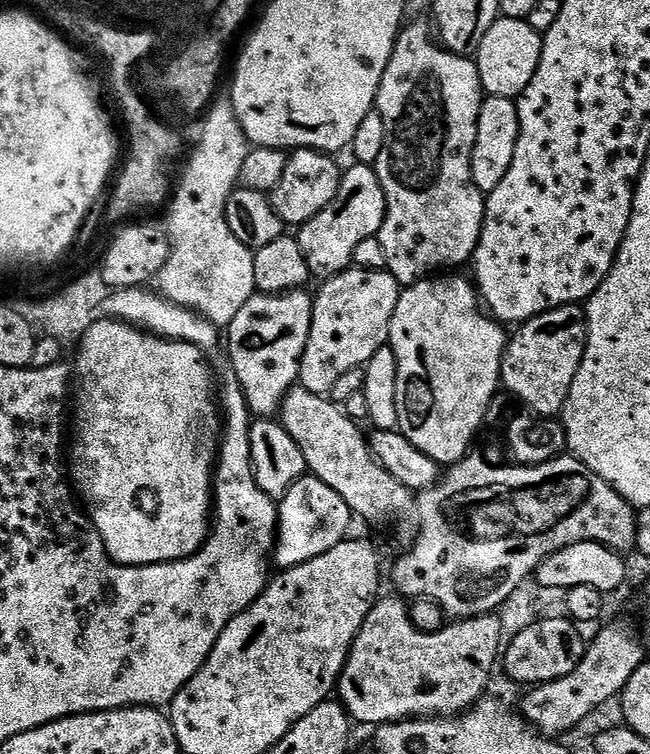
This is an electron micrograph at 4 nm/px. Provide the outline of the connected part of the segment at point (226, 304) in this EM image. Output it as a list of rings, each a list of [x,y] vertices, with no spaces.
[[[231,99],[219,100],[207,109],[200,141],[188,165],[187,160],[183,165],[170,197],[166,231],[172,242],[172,253],[166,266],[156,275],[154,284],[159,295],[191,312],[200,313],[224,330],[257,291],[253,249],[238,242],[234,230],[230,230],[230,222],[226,222],[226,202],[240,184],[250,145]]]

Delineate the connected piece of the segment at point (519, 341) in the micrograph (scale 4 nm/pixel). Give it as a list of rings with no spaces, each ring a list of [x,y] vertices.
[[[567,304],[554,310],[546,310],[546,314],[538,314],[534,319],[519,325],[516,337],[507,341],[504,360],[500,363],[500,378],[503,387],[508,387],[512,396],[521,400],[527,411],[537,416],[556,418],[563,413],[564,403],[570,394],[570,386],[574,386],[574,378],[578,374],[578,366],[582,366],[584,351],[588,345],[588,313],[581,305]]]

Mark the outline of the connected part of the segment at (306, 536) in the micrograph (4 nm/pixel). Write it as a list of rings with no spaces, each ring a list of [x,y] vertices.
[[[306,474],[290,490],[278,504],[278,527],[276,529],[276,546],[274,564],[277,569],[293,568],[302,562],[310,562],[310,558],[318,558],[318,554],[326,554],[334,550],[342,541],[349,539],[354,521],[354,513],[346,502],[326,482],[318,477]]]

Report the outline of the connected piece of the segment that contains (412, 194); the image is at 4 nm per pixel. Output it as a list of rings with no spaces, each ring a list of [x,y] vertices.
[[[412,22],[412,25],[409,23],[407,26],[401,27],[392,51],[392,57],[386,66],[386,74],[382,74],[375,107],[375,111],[382,114],[382,122],[386,122],[386,130],[388,131],[388,147],[385,152],[378,154],[378,162],[374,166],[378,174],[378,182],[382,182],[382,190],[388,203],[386,218],[378,233],[378,241],[380,240],[380,248],[384,251],[385,256],[383,267],[402,286],[416,284],[419,280],[429,279],[433,274],[440,274],[445,270],[459,269],[456,268],[459,264],[467,265],[473,254],[476,253],[476,244],[480,241],[480,231],[484,225],[484,205],[486,203],[485,193],[478,190],[478,186],[472,177],[472,155],[478,134],[478,114],[486,99],[486,93],[476,69],[476,61],[448,51],[434,35],[433,29],[429,25],[428,29],[426,25],[420,23],[424,22]]]

